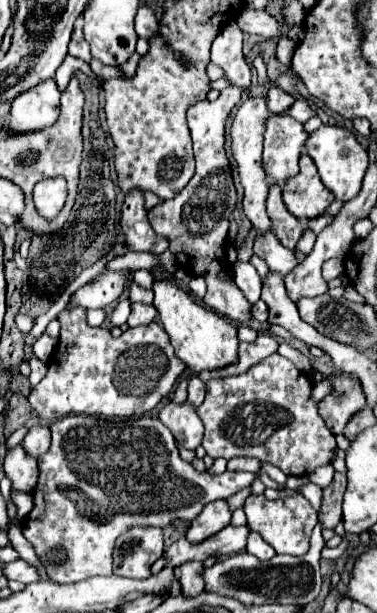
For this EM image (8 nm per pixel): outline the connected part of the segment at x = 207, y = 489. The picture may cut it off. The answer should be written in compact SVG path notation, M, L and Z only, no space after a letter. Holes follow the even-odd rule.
M65 416L51 426L51 448L37 458L39 480L33 490L33 510L27 514L23 536L33 544L37 558L47 570L47 576L61 584L87 580L91 576L111 576L111 552L119 534L129 526L157 526L167 528L173 518L193 520L201 508L219 498L229 498L245 486L251 486L255 474L229 472L211 474L197 472L179 456L173 434L155 416L135 420L109 422L95 416ZM49 550L65 550L65 562L53 562Z

